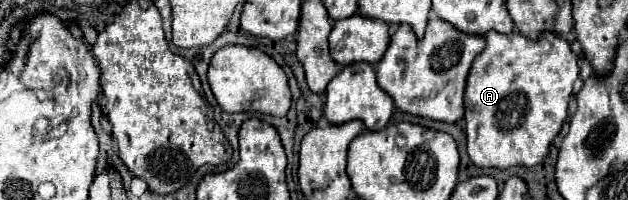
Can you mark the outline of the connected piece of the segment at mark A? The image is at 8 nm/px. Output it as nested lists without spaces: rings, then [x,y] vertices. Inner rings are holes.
[[[487,32],[487,48],[475,58],[467,88],[465,88],[465,134],[467,152],[475,166],[511,168],[517,164],[535,166],[549,152],[549,144],[561,130],[567,118],[567,104],[573,94],[575,80],[579,78],[579,56],[571,50],[571,44],[559,36],[545,32],[537,40],[523,36],[521,32]]]

